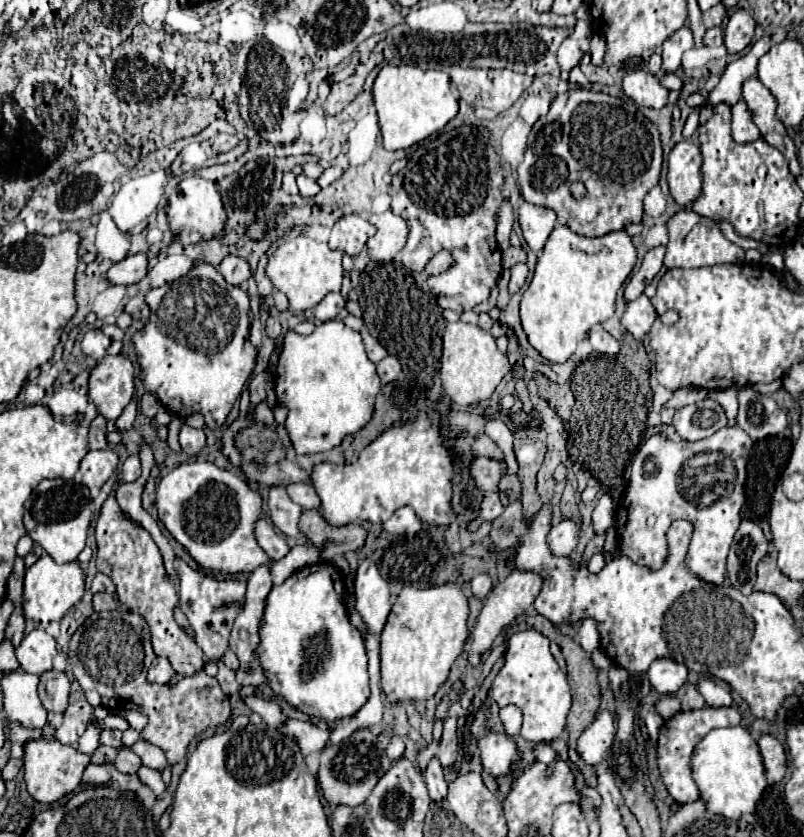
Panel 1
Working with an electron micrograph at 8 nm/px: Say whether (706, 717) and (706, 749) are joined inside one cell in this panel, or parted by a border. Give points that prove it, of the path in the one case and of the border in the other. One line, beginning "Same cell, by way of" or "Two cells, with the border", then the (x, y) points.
Two cells, with the border (701, 799), (701, 791), (693, 778), (690, 767), (695, 746), (715, 728), (740, 725)

